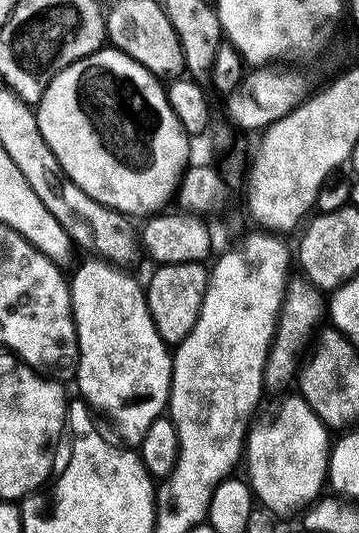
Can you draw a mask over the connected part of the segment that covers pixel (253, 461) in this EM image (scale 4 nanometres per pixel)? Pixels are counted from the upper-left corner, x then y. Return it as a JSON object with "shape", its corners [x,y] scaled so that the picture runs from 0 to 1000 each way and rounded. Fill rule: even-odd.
{"shape":[[[830,741],[799,745],[766,767],[766,777],[747,790],[721,790],[691,803],[682,812],[682,901],[699,912],[708,938],[760,964],[822,962],[852,957],[858,949],[891,936],[911,904],[911,861],[925,829],[911,827],[916,807],[850,749]]]}

